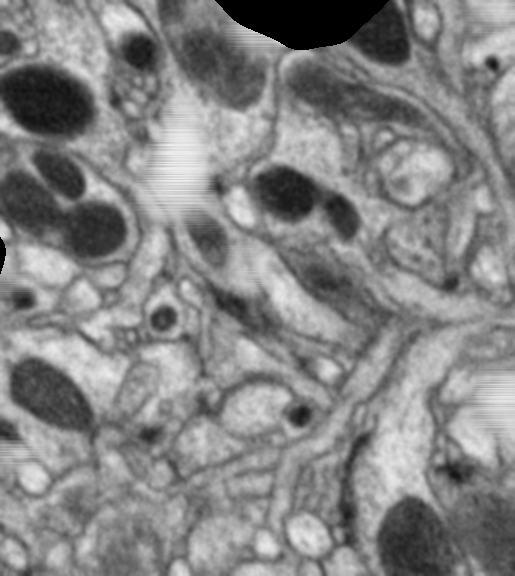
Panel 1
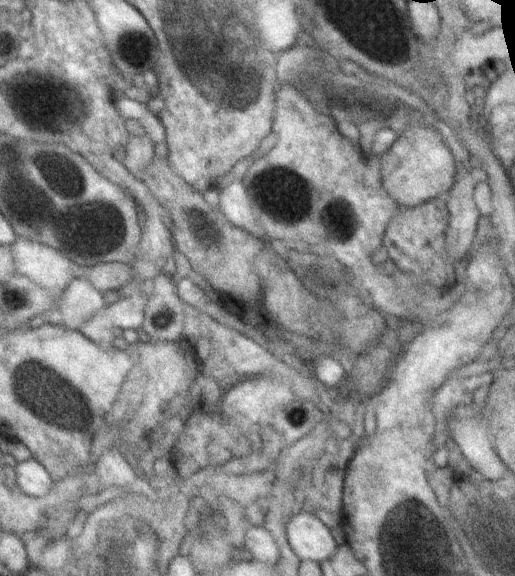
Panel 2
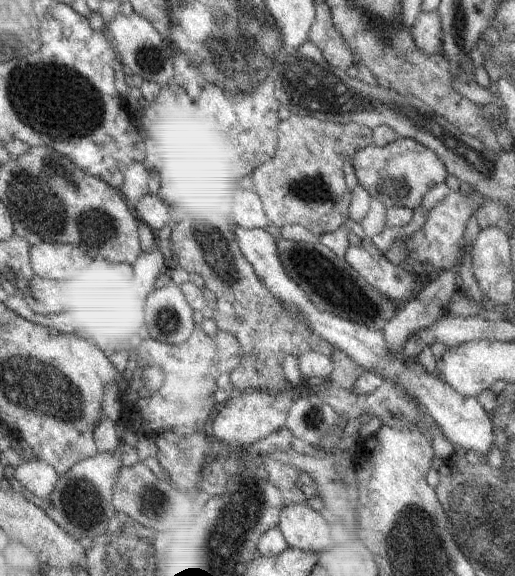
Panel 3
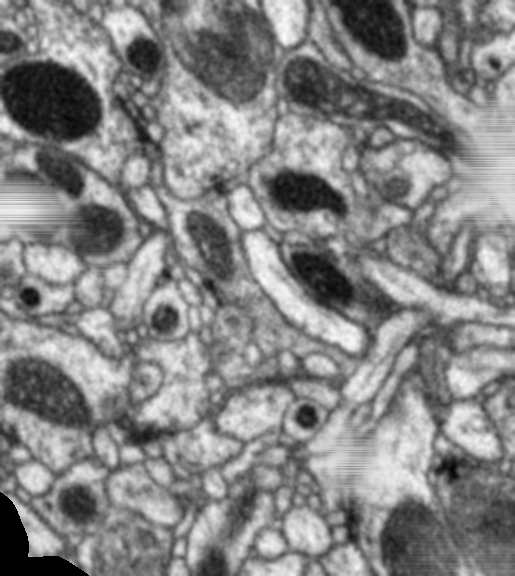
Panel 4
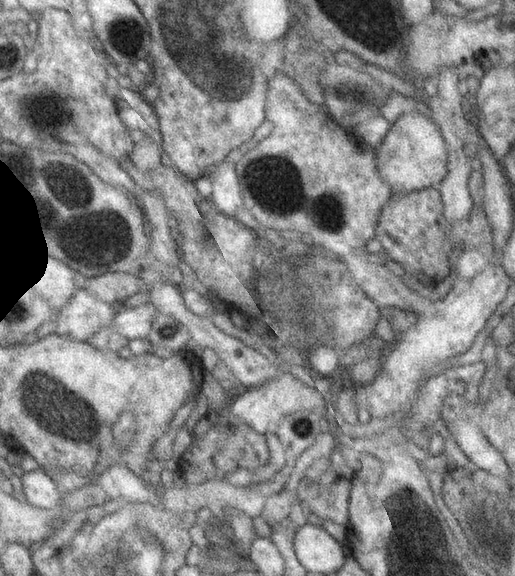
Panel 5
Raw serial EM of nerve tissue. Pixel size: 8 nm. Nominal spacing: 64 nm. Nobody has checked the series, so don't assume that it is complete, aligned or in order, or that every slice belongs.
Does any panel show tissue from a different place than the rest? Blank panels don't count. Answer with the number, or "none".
none

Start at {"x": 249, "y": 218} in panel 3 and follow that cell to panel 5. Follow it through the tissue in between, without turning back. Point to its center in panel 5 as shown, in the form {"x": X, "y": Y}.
{"x": 225, "y": 198}

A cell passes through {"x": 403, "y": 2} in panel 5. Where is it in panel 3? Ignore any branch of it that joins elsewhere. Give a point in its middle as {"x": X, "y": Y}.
{"x": 427, "y": 32}

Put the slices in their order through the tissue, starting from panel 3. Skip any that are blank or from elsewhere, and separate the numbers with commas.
3, 4, 1, 2, 5

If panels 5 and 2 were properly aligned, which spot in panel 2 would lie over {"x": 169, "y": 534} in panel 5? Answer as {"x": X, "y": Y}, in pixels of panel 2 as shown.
{"x": 162, "y": 523}

